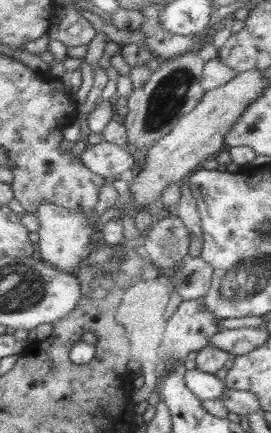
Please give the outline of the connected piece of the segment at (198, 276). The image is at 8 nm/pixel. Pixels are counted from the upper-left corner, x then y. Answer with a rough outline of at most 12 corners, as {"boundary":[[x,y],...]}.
{"boundary":[[185,256],[158,272],[182,301],[209,290],[212,267]]}

